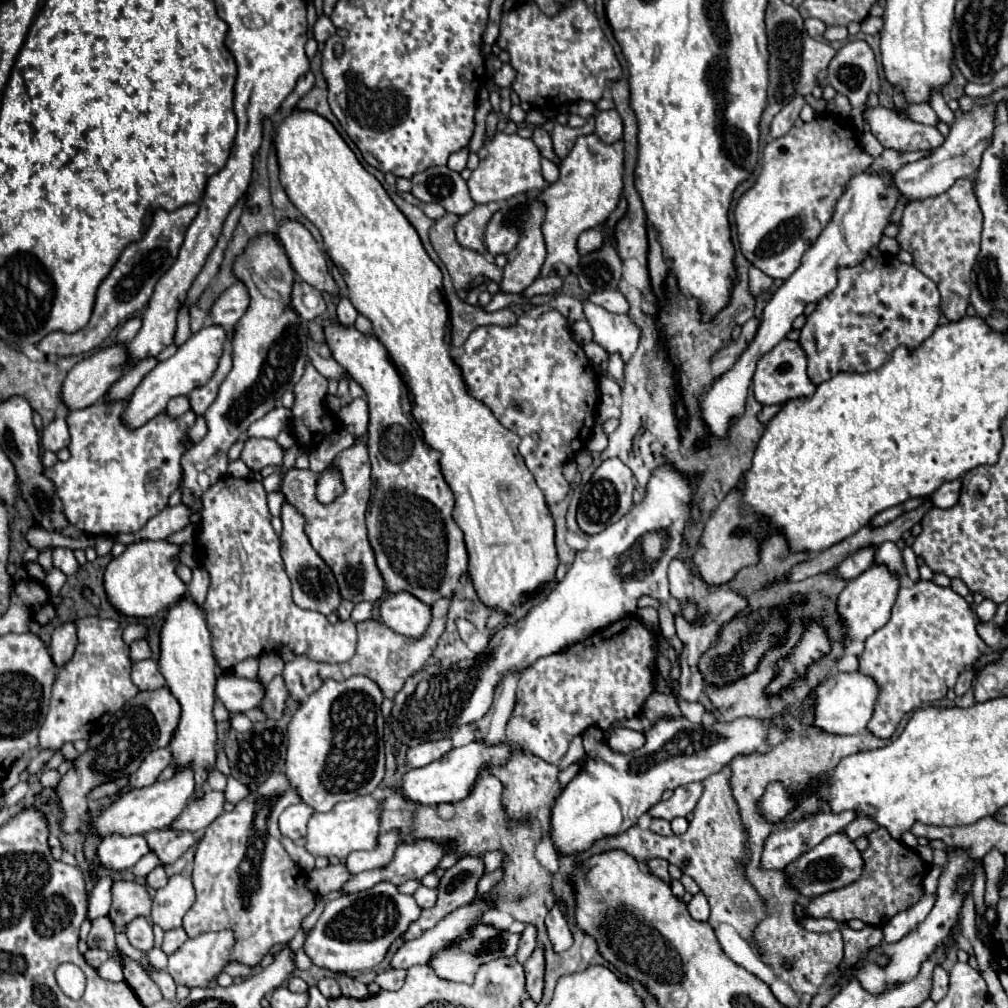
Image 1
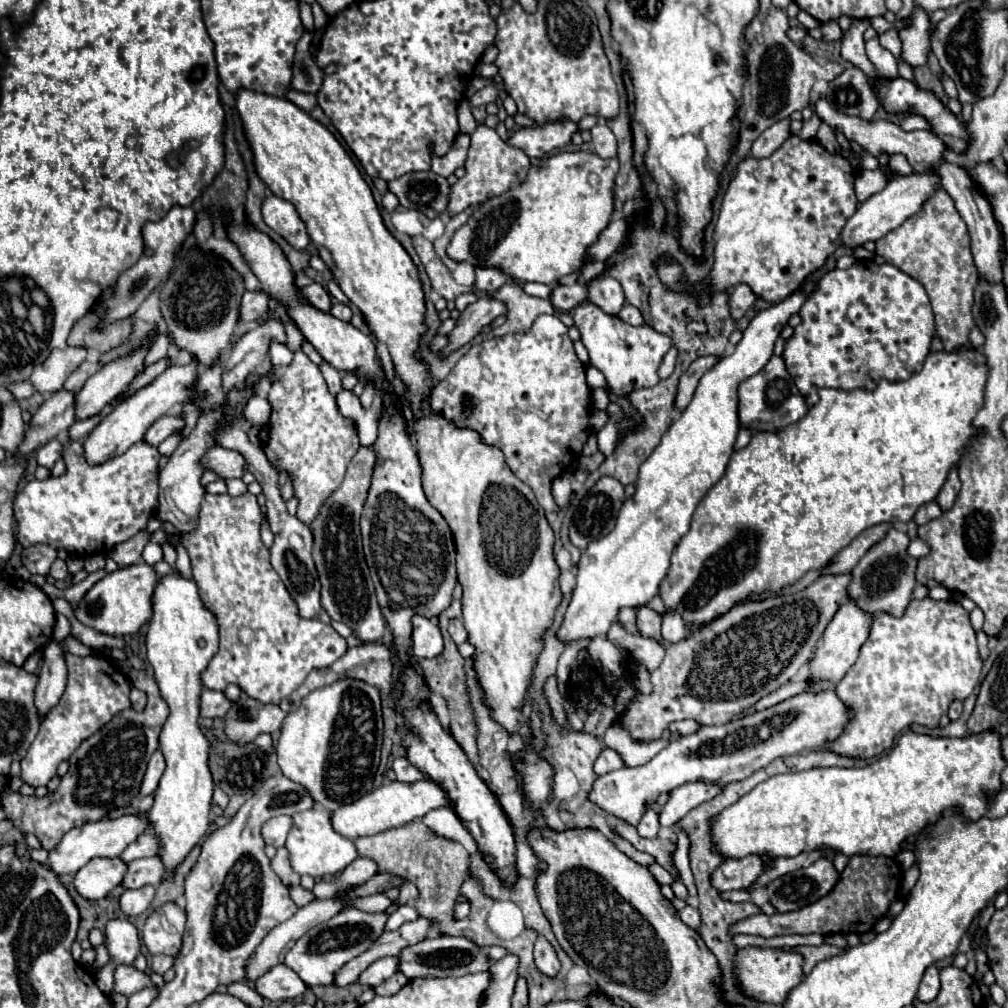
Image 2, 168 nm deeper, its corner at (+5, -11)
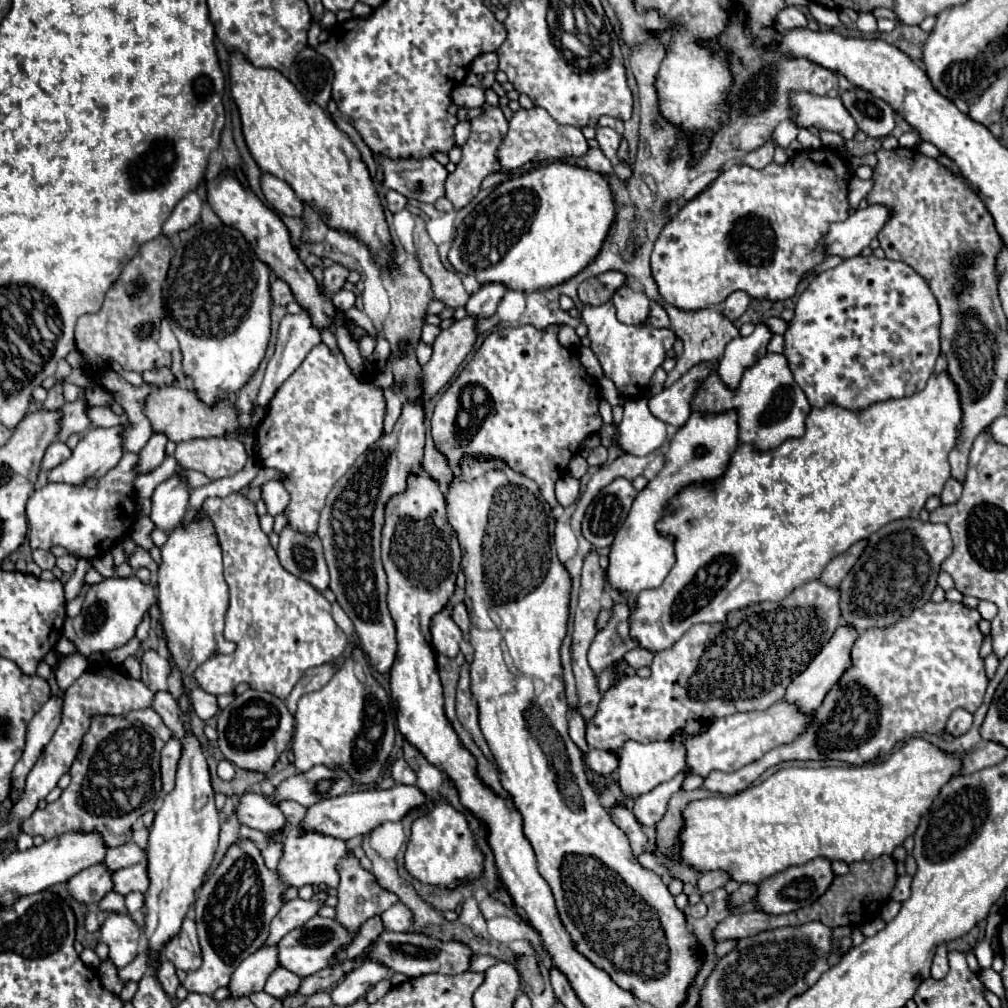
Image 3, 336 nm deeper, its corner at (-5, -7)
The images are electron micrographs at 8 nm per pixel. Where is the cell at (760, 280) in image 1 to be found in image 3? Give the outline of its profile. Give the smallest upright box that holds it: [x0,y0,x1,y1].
[721,292,749,320]

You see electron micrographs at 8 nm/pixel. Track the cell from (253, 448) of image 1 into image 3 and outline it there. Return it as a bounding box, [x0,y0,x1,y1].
[173,438,249,480]

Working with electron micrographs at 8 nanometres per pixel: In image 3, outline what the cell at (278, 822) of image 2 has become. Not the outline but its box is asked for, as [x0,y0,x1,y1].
[233,792,287,834]

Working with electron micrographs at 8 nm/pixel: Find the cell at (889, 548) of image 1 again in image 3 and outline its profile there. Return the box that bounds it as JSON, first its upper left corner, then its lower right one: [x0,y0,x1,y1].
[839,518,953,632]

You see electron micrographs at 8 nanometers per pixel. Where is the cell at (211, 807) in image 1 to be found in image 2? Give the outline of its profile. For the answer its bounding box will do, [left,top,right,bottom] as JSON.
[119,832,161,862]

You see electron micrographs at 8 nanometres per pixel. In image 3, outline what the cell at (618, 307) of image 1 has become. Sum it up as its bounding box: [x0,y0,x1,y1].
[649,304,669,328]

